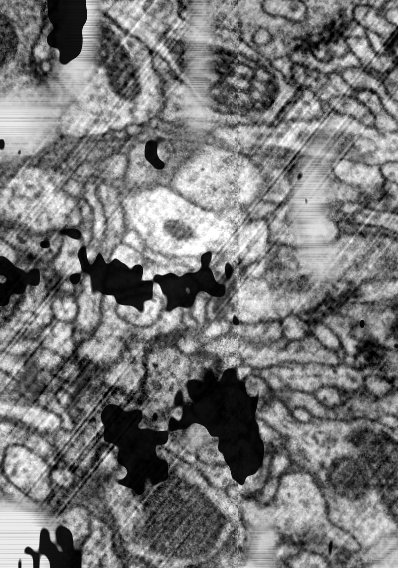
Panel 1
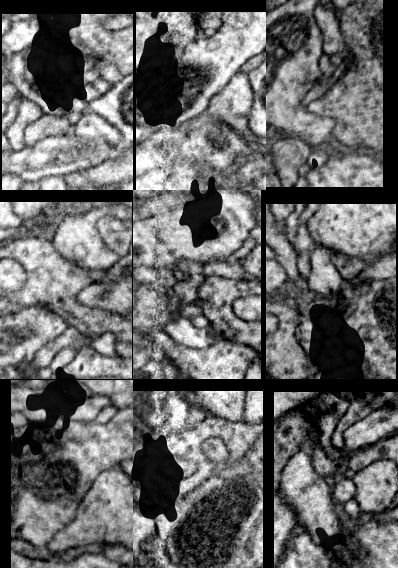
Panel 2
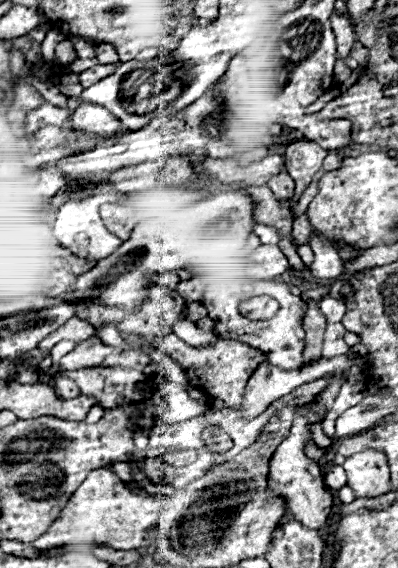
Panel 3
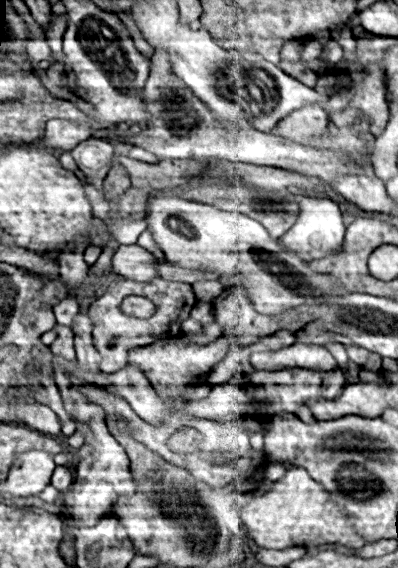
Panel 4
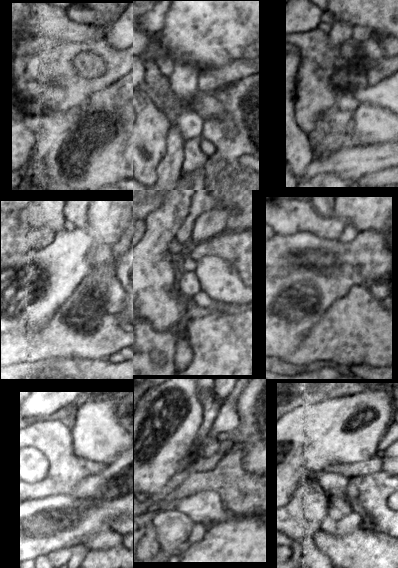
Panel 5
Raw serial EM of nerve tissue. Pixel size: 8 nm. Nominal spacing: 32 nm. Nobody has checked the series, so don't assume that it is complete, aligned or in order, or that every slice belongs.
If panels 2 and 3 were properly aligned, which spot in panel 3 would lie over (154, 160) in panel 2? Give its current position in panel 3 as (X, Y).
(151, 148)

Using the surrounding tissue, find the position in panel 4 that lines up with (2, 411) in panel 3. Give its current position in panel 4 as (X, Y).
(395, 411)

